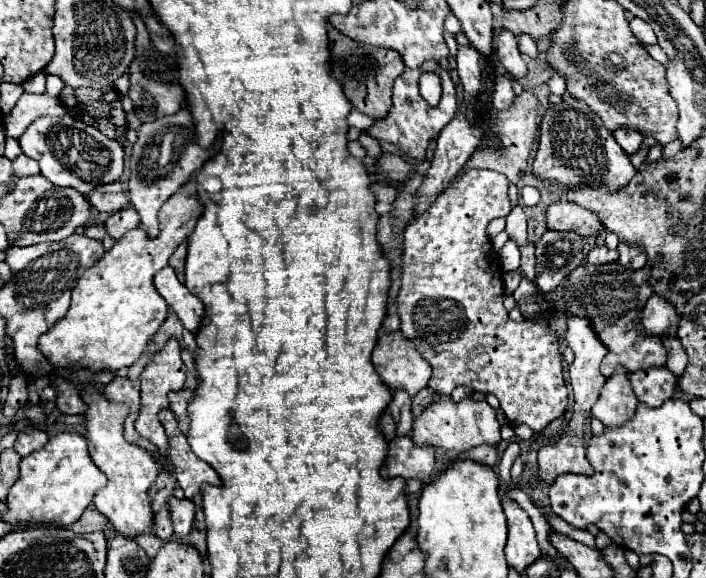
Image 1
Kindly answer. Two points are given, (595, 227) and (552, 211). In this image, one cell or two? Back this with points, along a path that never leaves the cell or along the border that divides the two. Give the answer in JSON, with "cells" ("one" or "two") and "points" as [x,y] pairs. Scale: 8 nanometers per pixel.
{"cells":"one","points":[[591,221]]}

